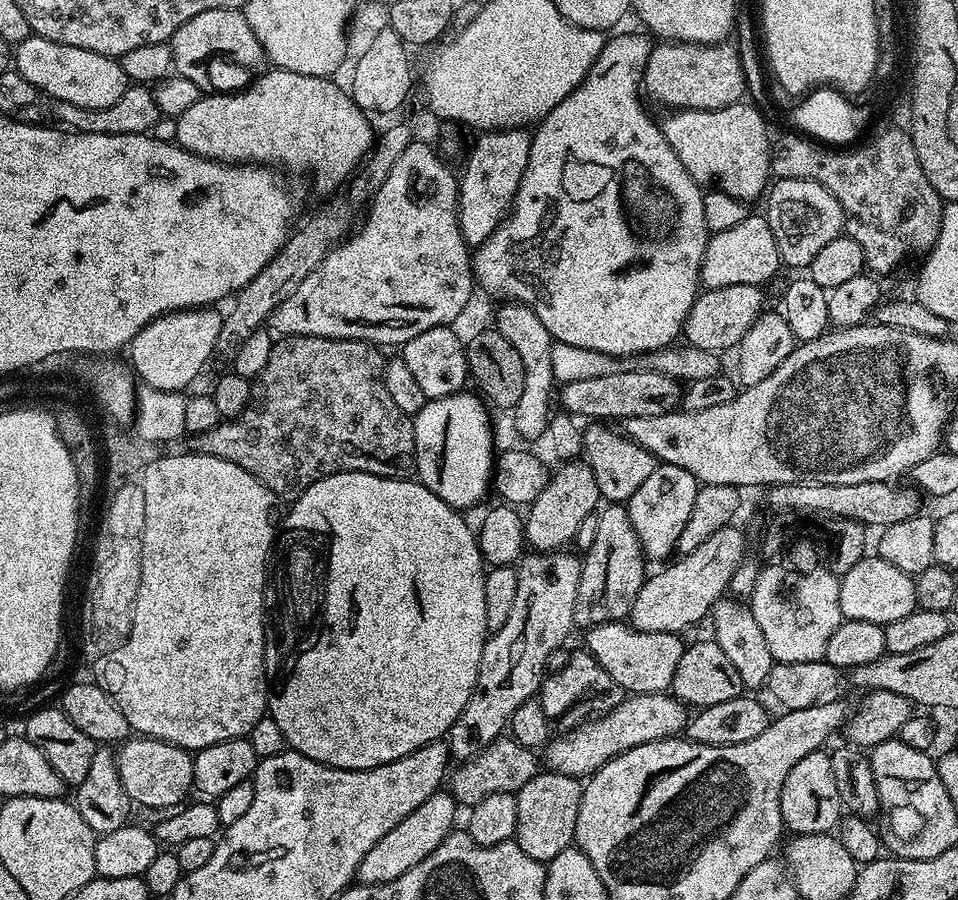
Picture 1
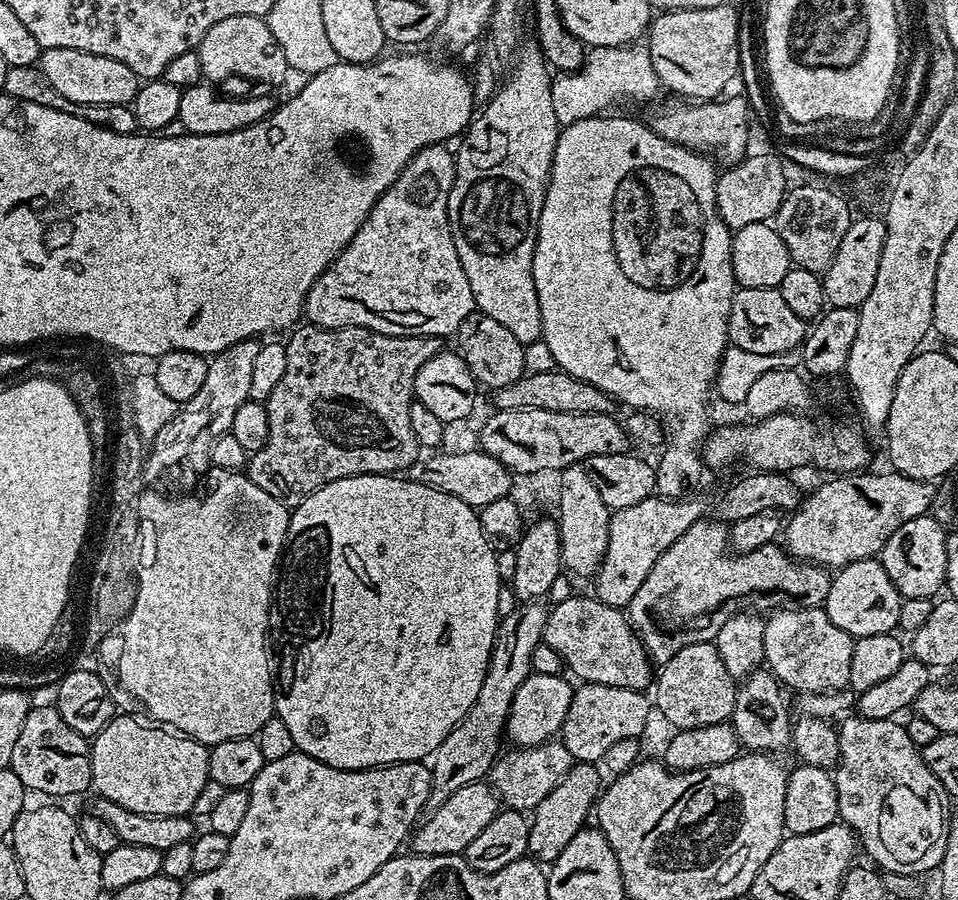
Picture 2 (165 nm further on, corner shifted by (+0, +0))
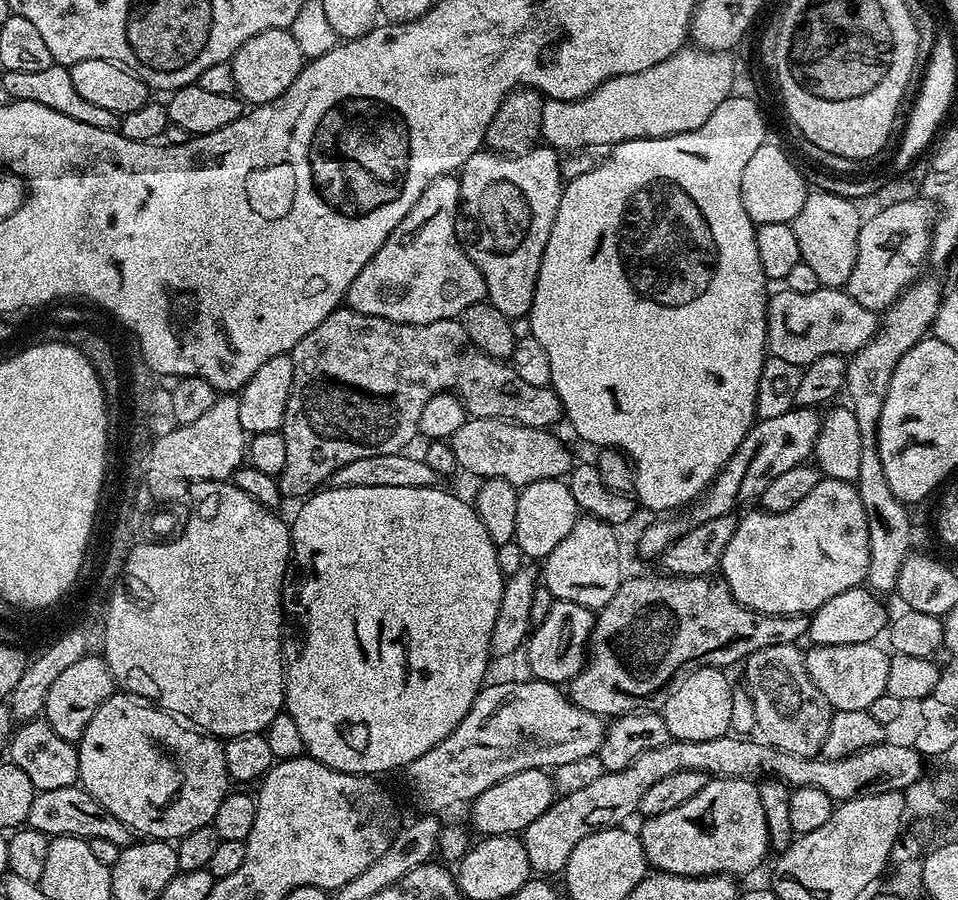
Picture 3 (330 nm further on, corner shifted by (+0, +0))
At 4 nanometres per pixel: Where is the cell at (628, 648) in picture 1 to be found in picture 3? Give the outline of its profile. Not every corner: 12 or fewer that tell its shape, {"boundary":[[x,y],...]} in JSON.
{"boundary":[[553,600],[527,641],[537,680],[567,685],[584,668],[594,612]]}

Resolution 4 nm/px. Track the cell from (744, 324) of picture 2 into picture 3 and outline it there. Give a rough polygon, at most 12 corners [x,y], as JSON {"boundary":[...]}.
{"boundary":[[846,290],[773,291],[768,352],[807,366],[851,357],[877,313]]}

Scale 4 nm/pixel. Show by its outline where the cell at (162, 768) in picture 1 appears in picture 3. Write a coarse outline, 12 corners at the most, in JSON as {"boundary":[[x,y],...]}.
{"boundary":[[127,694],[78,741],[79,787],[175,842],[230,791],[217,737]]}

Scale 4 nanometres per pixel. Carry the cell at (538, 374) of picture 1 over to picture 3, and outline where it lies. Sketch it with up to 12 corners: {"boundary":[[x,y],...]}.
{"boundary":[[557,150],[475,152],[456,237],[509,320],[532,311]]}

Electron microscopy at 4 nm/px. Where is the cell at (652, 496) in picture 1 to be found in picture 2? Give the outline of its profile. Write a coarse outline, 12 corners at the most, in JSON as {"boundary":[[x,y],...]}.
{"boundary":[[560,129],[532,267],[559,371],[700,480],[730,344],[718,168]]}

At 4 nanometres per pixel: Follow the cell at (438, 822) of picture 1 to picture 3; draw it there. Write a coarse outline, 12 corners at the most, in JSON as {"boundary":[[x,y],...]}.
{"boundary":[[522,770],[471,800],[481,837],[522,834],[557,796]]}

